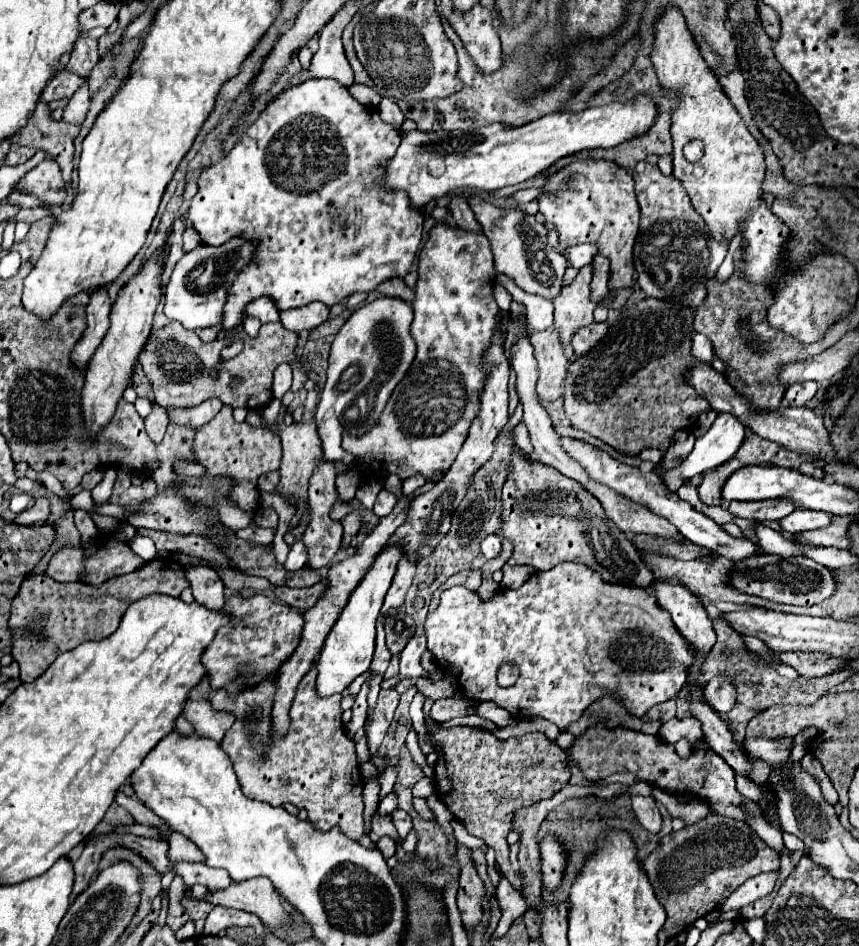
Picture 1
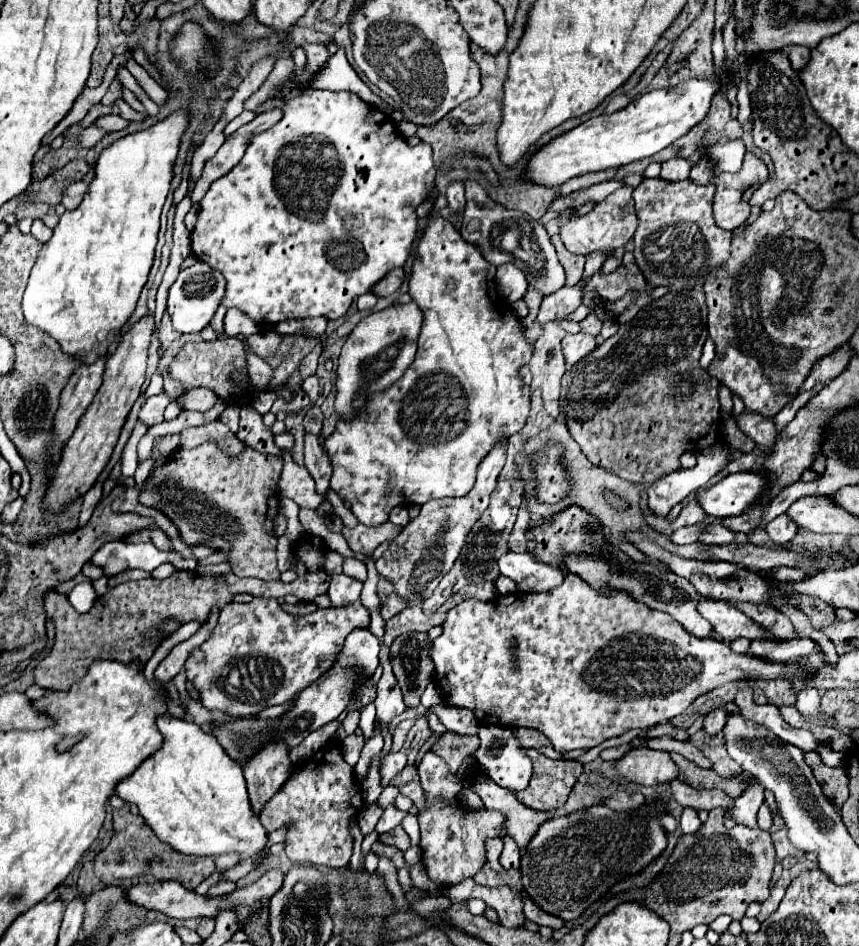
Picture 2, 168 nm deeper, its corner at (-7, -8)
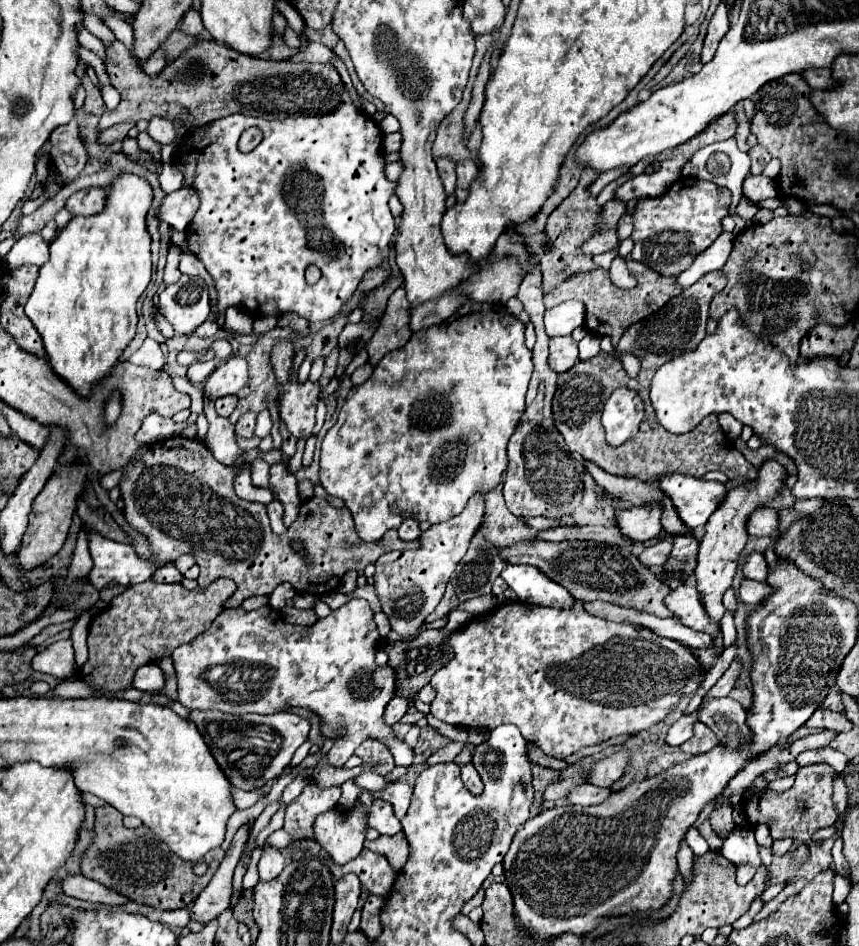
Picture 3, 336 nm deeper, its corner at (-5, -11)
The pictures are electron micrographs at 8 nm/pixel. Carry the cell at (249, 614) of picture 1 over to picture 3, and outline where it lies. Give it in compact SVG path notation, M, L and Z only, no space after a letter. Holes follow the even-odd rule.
M351 599L347 605L331 611L329 617L325 619L319 619L317 623L309 625L309 627L301 627L301 625L289 625L285 623L283 619L273 619L273 609L267 605L267 607L261 607L261 609L255 609L255 611L245 611L241 607L237 609L227 609L227 611L221 611L217 615L217 619L211 623L211 627L207 631L203 631L197 639L193 639L193 643L189 645L181 645L173 651L173 661L175 661L175 673L177 673L177 701L181 705L185 705L189 711L191 709L201 709L201 711L207 711L207 709L219 709L223 713L279 713L279 711L287 711L289 707L303 707L303 709L309 709L313 711L319 719L321 719L321 735L325 739L335 739L333 747L329 749L329 763L333 767L343 767L343 763L351 757L351 735L367 735L369 739L377 739L381 743L387 745L387 749L391 751L393 755L393 761L398 766L411 766L414 759L414 751L411 747L405 745L405 741L397 739L393 729L389 725L385 725L385 721L381 719L389 699L393 699L395 695L395 679L393 679L393 669L389 665L377 665L375 663L375 653L377 653L377 647L381 643L381 635L373 623L373 611L369 609L369 603L365 599ZM219 667L225 667L223 675L221 677L215 677L215 673L219 673ZM205 673L205 675L203 675Z

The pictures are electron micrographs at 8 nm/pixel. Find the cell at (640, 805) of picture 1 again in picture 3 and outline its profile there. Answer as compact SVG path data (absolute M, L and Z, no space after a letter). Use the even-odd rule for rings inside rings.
M589 783L577 785L573 787L573 791L569 791L567 795L567 803L577 803L577 805L595 805L595 803L603 803L609 797L611 789L603 789L603 787L593 787Z

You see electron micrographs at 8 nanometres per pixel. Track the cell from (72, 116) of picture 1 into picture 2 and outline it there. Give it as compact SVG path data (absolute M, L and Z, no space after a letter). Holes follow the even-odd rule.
M105 114L99 120L95 120L95 126L101 126L105 132L109 130L121 130L127 126L127 120L121 118L119 114Z

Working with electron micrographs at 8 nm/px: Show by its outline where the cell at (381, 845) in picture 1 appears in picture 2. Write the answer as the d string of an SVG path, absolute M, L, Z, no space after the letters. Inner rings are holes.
M383 856L383 858L379 860L377 874L383 876L387 890L389 890L389 892L393 894L393 898L395 898L395 906L397 906L399 910L407 910L409 904L407 904L407 900L405 900L405 896L403 896L403 890L401 890L401 886L399 886L399 880L397 880L397 868L395 868L393 860Z

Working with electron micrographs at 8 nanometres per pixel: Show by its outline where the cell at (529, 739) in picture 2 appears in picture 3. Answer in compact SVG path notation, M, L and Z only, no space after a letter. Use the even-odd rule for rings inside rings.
M537 745L529 749L529 761L537 763L537 765L543 765L543 767L549 767L549 769L563 769L563 767L567 767L565 761L545 755Z

